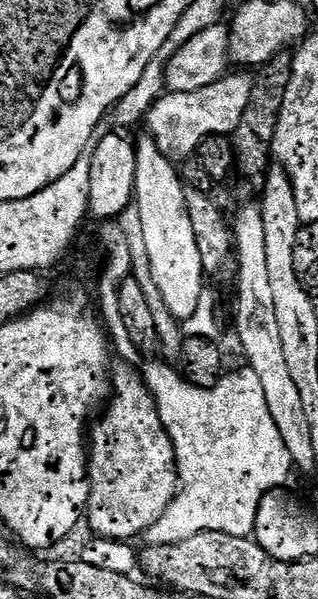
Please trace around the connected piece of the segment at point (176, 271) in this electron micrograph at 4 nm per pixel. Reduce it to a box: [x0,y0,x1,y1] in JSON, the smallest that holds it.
[134,134,206,322]

